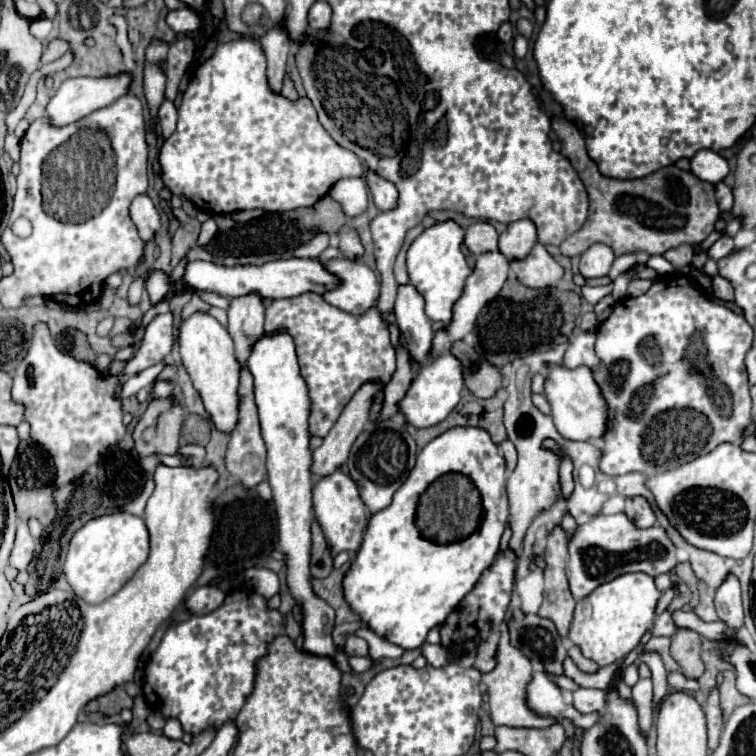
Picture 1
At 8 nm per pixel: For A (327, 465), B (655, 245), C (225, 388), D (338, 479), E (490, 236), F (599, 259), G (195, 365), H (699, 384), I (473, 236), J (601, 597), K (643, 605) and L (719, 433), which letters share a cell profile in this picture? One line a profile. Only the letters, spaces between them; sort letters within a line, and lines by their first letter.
A
B
C G
D
E I
F
H L
J K

